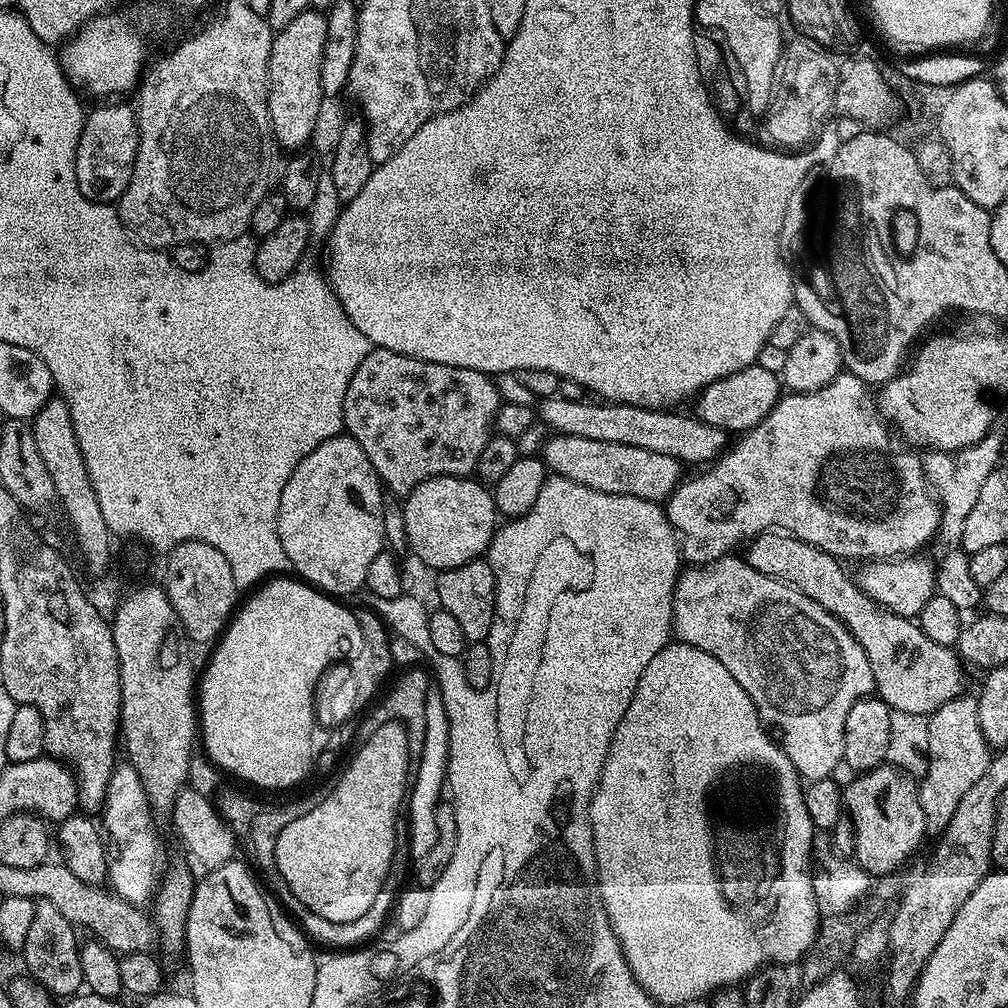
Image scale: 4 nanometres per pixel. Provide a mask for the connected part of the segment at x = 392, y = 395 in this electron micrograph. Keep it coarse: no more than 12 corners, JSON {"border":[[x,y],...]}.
{"border":[[373,347],[344,432],[401,498],[471,477],[502,399],[487,372]]}

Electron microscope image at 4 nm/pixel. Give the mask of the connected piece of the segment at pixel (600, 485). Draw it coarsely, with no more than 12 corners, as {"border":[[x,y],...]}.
{"border":[[553,435],[553,474],[600,493],[667,501],[682,479],[670,454]]}

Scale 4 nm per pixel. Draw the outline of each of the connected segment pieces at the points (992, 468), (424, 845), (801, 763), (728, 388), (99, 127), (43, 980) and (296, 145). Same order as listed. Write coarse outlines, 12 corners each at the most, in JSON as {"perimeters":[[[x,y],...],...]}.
{"perimeters":[[[1000,440],[923,453],[942,509],[939,539],[959,541]],[[426,694],[422,758],[406,800],[411,855],[430,854],[446,788],[450,730]],[[743,559],[688,566],[672,631],[718,658],[798,774],[876,687],[848,627]],[[754,363],[695,397],[710,426],[743,434],[774,410],[781,377]],[[104,102],[84,117],[76,181],[119,201],[138,154],[136,108]],[[36,900],[22,949],[54,998],[84,988],[77,929]],[[298,14],[272,37],[268,113],[278,145],[312,136],[327,15]]]}

